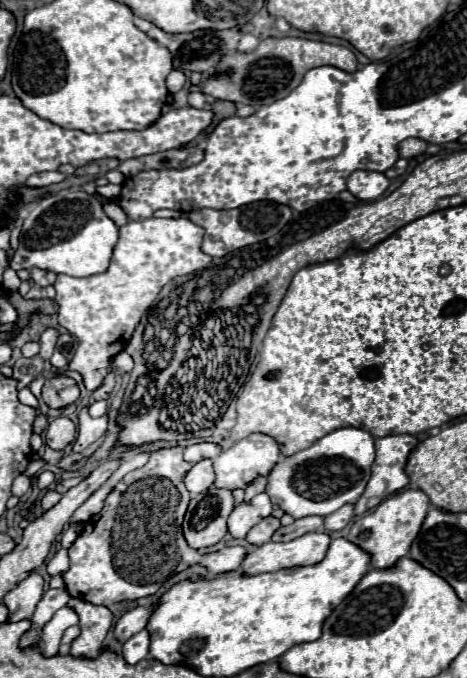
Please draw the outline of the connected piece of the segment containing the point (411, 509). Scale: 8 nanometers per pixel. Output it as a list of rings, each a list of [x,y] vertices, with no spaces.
[[[402,490],[386,498],[374,510],[356,518],[350,528],[348,540],[370,554],[370,566],[374,570],[392,568],[400,558],[404,558],[410,552],[410,546],[420,534],[428,510],[430,510],[430,498],[422,490]]]

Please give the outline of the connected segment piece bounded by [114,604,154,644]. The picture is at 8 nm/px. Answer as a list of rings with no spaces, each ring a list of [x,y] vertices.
[[[152,604],[150,606],[144,606],[144,608],[134,608],[130,612],[126,612],[118,622],[116,622],[116,628],[114,628],[114,638],[124,644],[128,638],[132,638],[134,634],[138,634],[140,630],[146,628],[146,622],[152,614]]]

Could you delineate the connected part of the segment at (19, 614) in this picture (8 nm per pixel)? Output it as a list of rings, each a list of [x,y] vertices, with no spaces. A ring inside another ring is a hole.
[[[34,572],[4,596],[4,604],[8,608],[8,622],[30,620],[42,596],[44,596],[44,580],[38,572]]]

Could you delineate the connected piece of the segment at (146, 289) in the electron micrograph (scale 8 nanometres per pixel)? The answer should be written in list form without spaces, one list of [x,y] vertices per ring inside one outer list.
[[[180,216],[180,218],[148,218],[148,220],[140,220],[140,222],[130,220],[128,224],[124,224],[120,228],[120,238],[118,238],[118,244],[114,246],[110,268],[104,274],[96,274],[90,278],[72,278],[72,276],[60,274],[56,278],[54,288],[56,288],[56,302],[58,302],[58,322],[80,342],[68,368],[80,372],[88,392],[94,392],[96,388],[102,386],[104,378],[110,372],[110,360],[126,348],[140,318],[146,314],[150,304],[154,304],[162,286],[178,276],[194,274],[194,272],[210,266],[212,258],[200,250],[202,236],[204,236],[204,230],[184,216]]]

